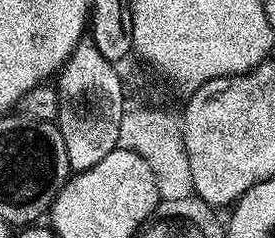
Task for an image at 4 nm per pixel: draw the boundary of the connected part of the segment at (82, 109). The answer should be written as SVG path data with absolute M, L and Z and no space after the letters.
M90 36L80 38L67 57L63 69L58 71L57 93L59 95L59 117L57 125L61 140L65 140L65 152L69 156L72 171L93 168L93 164L105 160L109 152L119 145L123 114L124 79L116 63L105 60L100 49Z

